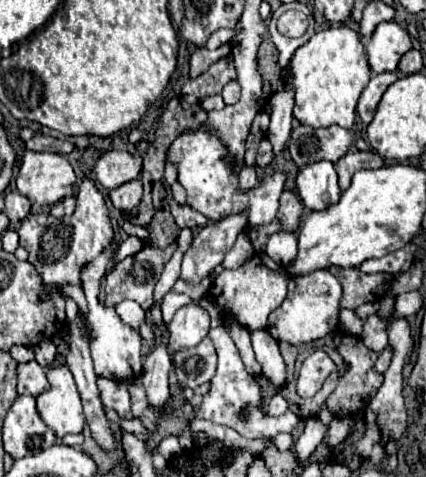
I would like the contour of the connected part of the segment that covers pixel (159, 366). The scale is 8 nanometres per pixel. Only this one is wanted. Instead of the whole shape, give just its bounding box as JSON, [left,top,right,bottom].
[139,325,171,407]

